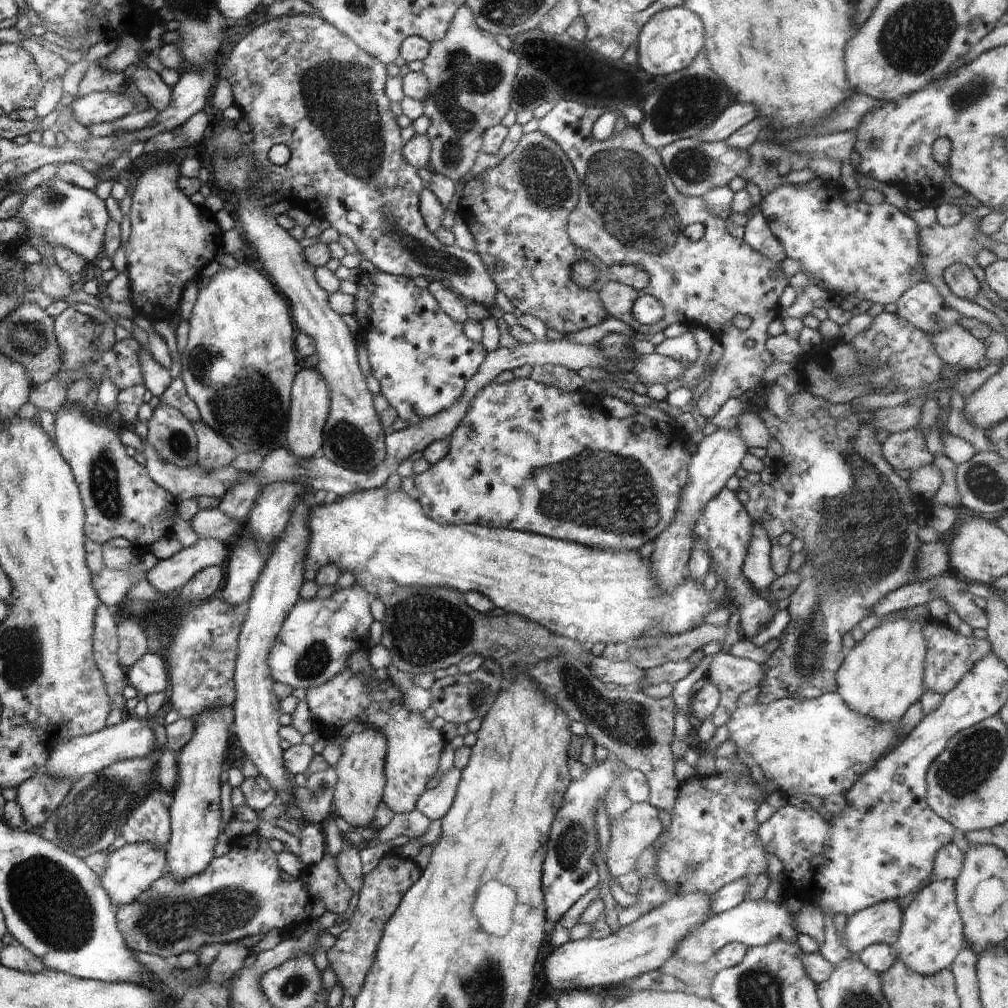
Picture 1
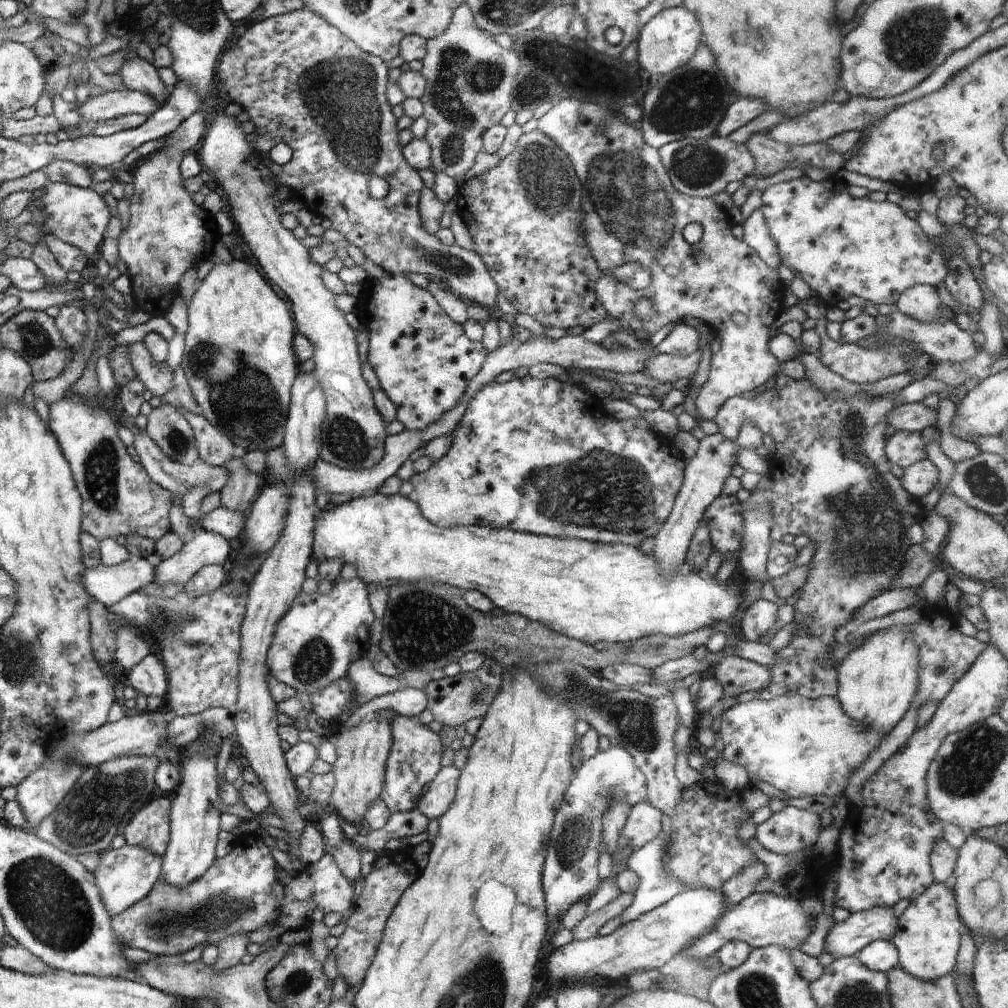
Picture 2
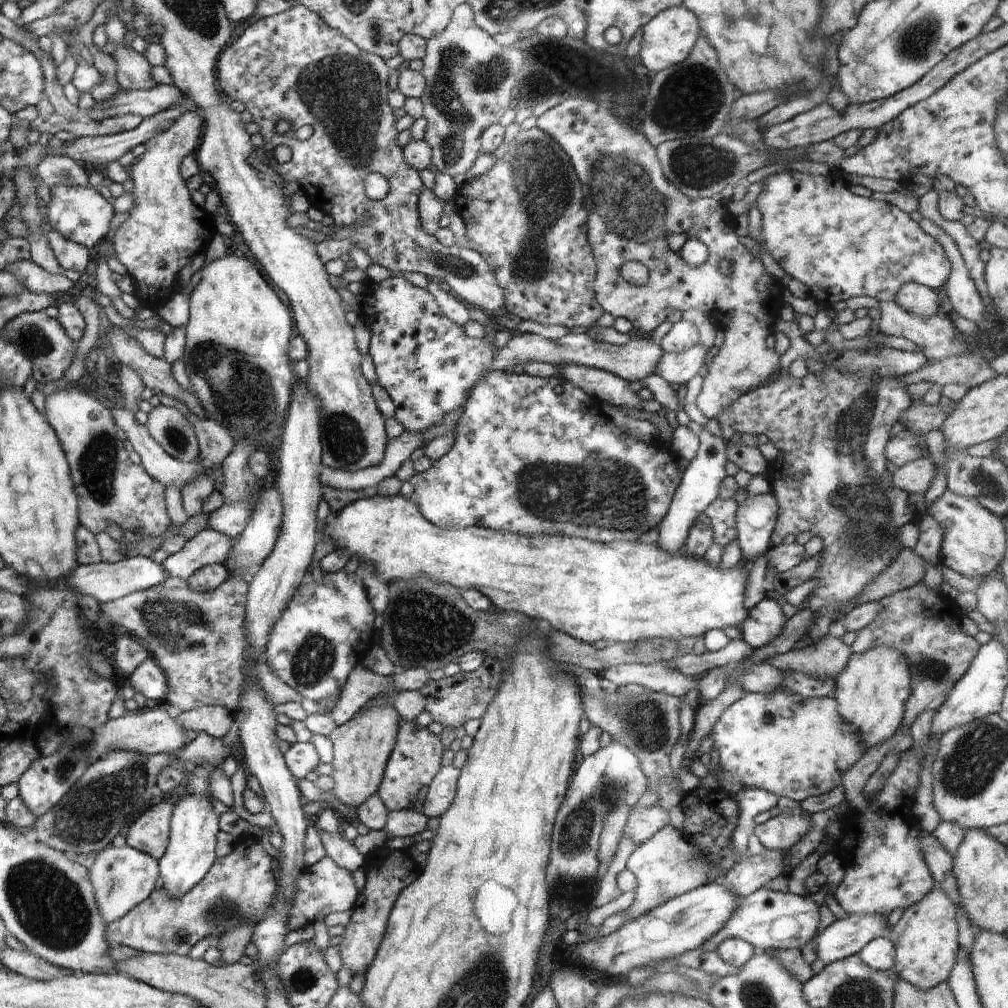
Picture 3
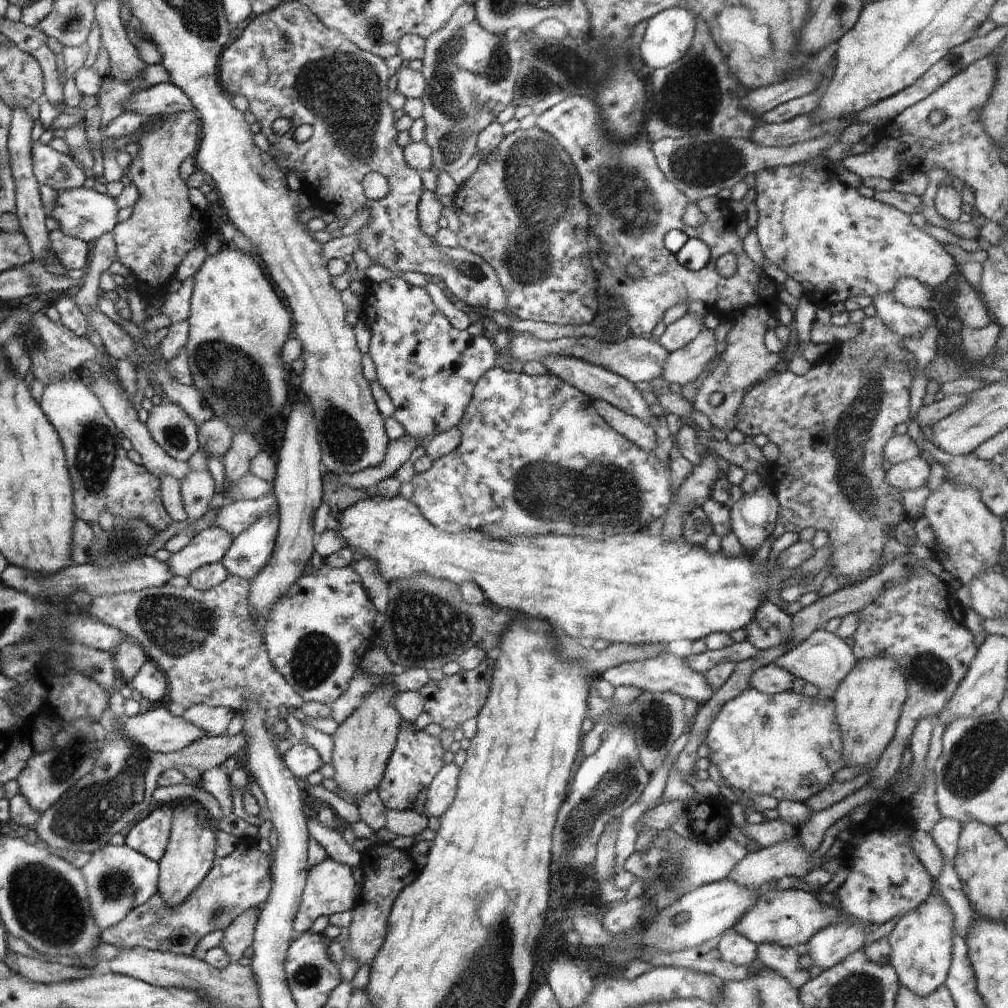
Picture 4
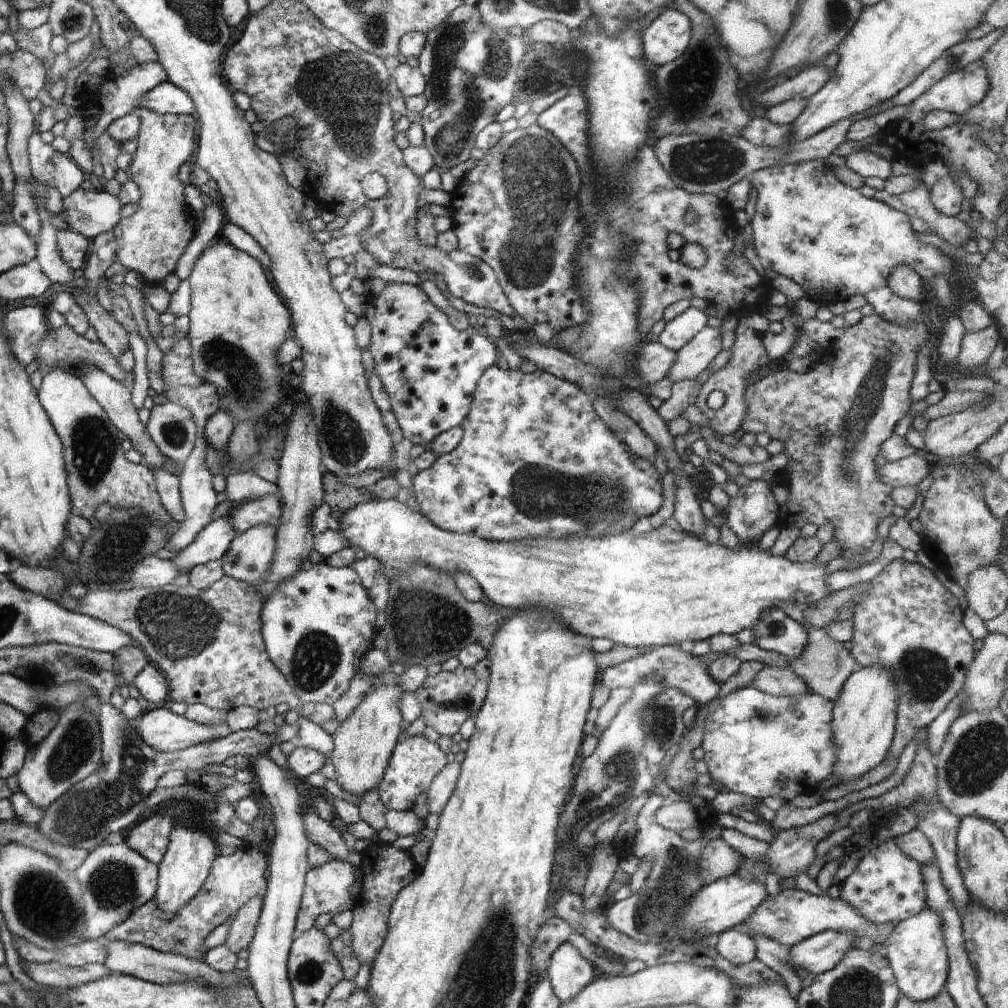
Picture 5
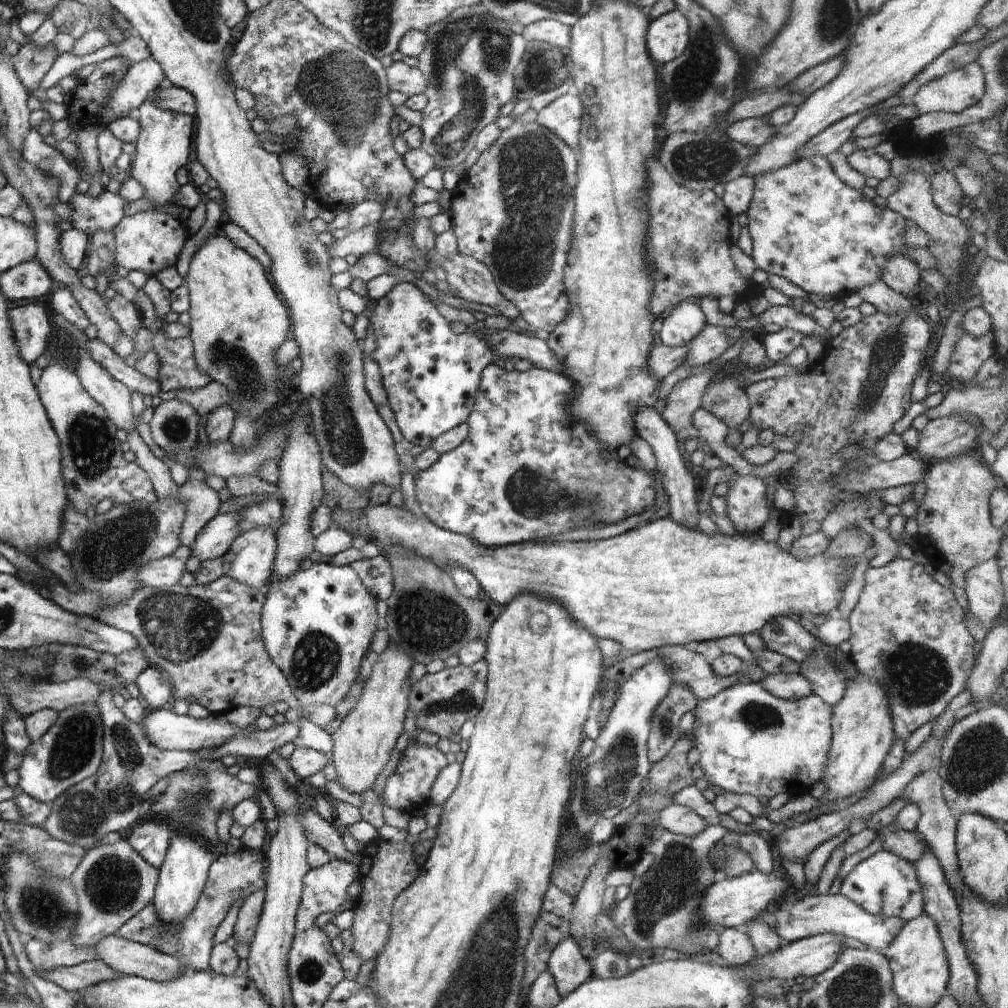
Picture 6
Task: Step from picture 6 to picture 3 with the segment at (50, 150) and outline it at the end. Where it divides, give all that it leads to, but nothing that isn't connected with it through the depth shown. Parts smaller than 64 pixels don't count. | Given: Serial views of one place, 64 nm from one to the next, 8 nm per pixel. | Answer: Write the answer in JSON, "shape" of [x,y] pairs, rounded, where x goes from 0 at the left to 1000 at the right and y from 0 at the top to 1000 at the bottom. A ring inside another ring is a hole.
{"shape":[[[46,151],[44,159],[38,163],[35,174],[48,186],[52,185],[73,185],[87,186],[87,174],[82,163],[67,157],[67,155],[58,155],[52,151]]]}

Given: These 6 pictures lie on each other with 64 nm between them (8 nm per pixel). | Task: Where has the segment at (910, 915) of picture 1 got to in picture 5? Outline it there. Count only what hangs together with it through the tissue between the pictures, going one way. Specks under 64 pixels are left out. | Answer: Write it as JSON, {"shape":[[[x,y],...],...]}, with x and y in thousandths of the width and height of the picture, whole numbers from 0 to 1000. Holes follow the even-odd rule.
{"shape":[[[918,901],[888,918],[879,934],[883,955],[893,986],[909,994],[929,990],[938,980],[941,964],[940,944],[937,935],[937,915],[929,903]]]}

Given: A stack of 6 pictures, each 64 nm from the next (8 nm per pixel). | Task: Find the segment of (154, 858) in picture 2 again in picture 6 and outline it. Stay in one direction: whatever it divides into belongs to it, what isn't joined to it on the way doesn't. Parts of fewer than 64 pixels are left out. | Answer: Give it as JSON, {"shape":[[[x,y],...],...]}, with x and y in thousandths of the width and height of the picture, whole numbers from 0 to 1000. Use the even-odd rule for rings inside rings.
{"shape":[[[125,832],[108,838],[96,837],[85,845],[81,857],[70,867],[69,872],[78,893],[78,918],[70,933],[75,938],[95,938],[97,934],[103,930],[113,928],[113,925],[123,915],[129,913],[133,907],[137,907],[143,899],[150,897],[158,870],[158,862],[149,859],[146,853]]]}

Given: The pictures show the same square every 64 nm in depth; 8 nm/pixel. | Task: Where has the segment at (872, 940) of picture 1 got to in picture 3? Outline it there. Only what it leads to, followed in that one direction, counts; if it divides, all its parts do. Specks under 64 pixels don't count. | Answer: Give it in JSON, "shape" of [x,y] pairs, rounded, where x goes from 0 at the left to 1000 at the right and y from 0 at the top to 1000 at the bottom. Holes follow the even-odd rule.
{"shape":[[[845,907],[830,912],[808,933],[810,948],[818,957],[835,952],[853,942],[865,932],[881,930],[881,909],[873,911],[871,907]]]}

